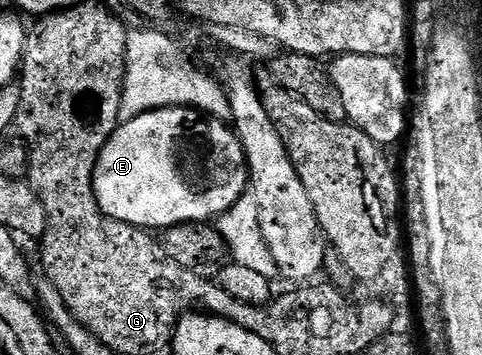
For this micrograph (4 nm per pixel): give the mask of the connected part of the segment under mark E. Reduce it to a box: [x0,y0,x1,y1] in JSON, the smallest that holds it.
[94,105,248,231]

